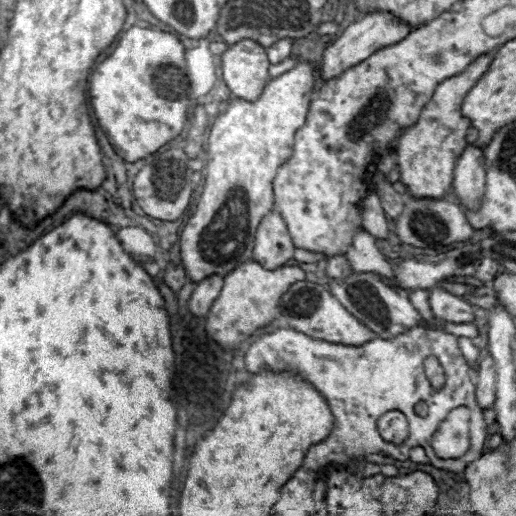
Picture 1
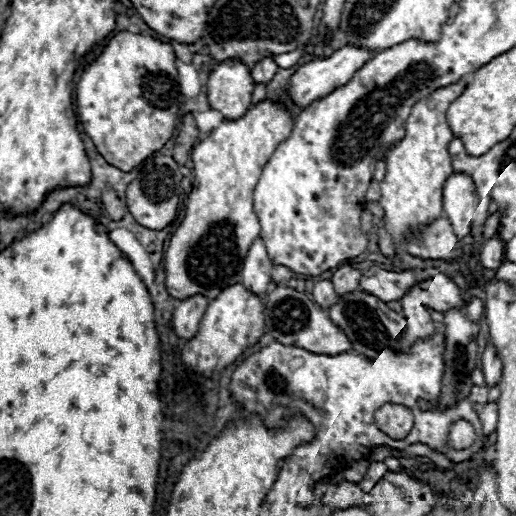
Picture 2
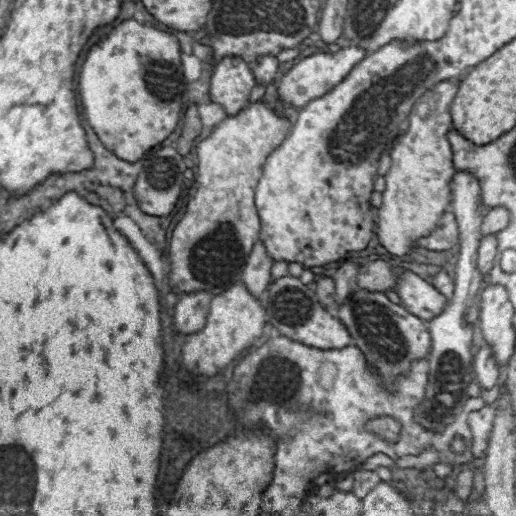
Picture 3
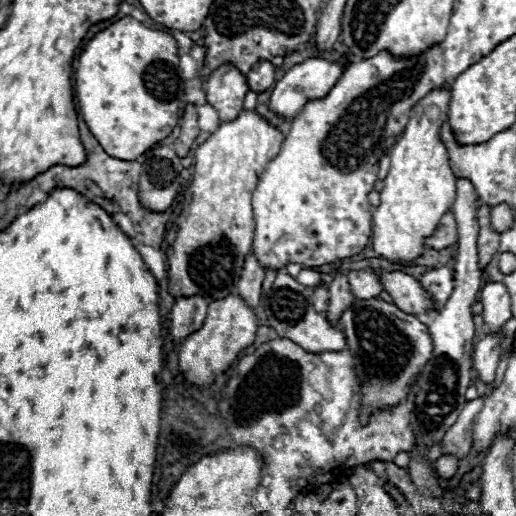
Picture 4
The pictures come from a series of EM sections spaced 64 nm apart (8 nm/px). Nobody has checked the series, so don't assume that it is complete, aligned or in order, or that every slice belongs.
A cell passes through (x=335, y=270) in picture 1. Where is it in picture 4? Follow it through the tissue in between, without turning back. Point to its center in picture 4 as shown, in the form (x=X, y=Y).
(x=320, y=300)

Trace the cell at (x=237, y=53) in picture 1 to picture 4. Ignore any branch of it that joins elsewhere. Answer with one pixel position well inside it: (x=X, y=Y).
(x=226, y=89)

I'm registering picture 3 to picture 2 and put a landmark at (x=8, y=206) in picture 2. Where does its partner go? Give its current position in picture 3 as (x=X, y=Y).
(x=14, y=197)

